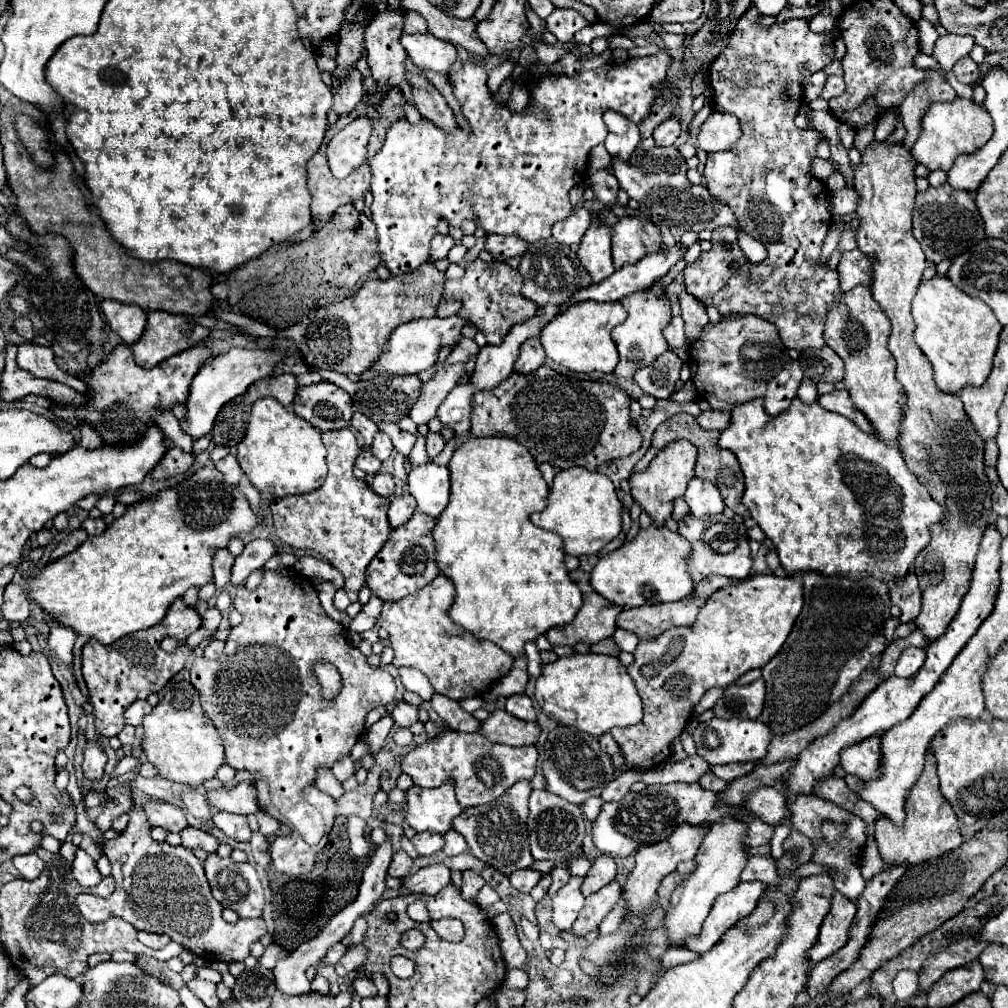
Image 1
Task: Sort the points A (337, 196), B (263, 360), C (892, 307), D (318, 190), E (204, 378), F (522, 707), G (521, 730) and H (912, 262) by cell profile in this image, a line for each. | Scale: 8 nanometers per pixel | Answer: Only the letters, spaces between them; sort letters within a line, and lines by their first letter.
A D
B E
C H
F
G

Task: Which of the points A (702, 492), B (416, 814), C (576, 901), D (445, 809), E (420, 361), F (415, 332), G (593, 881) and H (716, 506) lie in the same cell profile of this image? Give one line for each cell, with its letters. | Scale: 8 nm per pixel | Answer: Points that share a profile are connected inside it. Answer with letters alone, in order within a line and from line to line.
A H
B D
C
E F
G

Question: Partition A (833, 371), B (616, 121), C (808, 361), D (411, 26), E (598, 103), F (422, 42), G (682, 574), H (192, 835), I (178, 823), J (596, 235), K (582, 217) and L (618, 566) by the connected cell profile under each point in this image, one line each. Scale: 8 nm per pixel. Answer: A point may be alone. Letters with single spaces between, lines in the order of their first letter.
A C
B
D
E
F
G L
H
I
J
K

